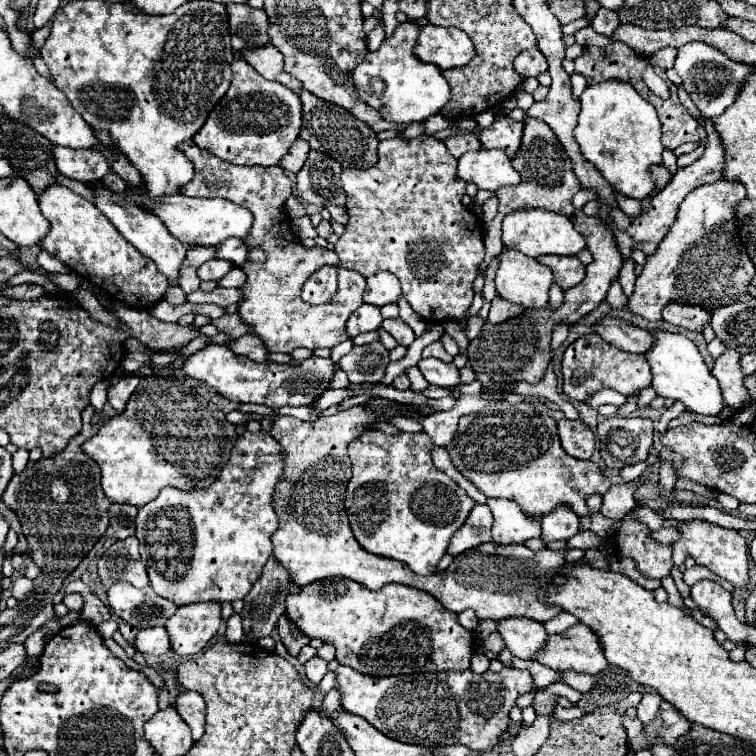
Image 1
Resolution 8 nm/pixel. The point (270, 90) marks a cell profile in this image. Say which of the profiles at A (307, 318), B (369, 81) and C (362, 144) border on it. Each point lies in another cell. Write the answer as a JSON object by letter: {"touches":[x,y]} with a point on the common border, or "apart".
{"A":{"touches":[229,161]},"B":"apart","C":{"touches":[301,114]}}

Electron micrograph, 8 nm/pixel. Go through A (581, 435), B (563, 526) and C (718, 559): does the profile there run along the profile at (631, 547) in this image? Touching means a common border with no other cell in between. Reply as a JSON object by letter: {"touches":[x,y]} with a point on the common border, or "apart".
{"A":"apart","B":"apart","C":{"touches":[672,555]}}

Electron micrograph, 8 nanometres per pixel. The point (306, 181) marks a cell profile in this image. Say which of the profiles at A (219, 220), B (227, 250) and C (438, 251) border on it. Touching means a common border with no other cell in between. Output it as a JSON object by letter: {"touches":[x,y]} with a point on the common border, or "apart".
{"A":"apart","B":"apart","C":{"touches":[342,188]}}

